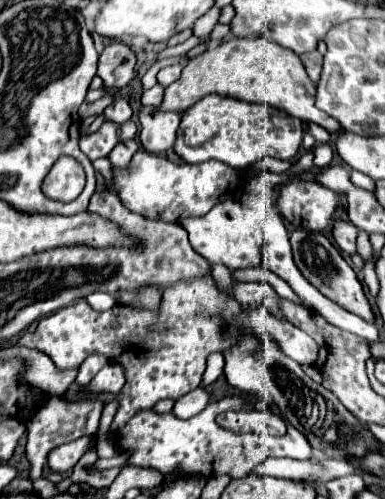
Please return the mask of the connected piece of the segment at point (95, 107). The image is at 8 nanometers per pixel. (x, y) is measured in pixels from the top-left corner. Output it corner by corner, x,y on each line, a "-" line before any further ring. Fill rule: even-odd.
104,96
91,103
84,102
80,106
78,114
80,118
84,120
92,115
103,113
104,109
112,103
112,101
114,101
114,97

